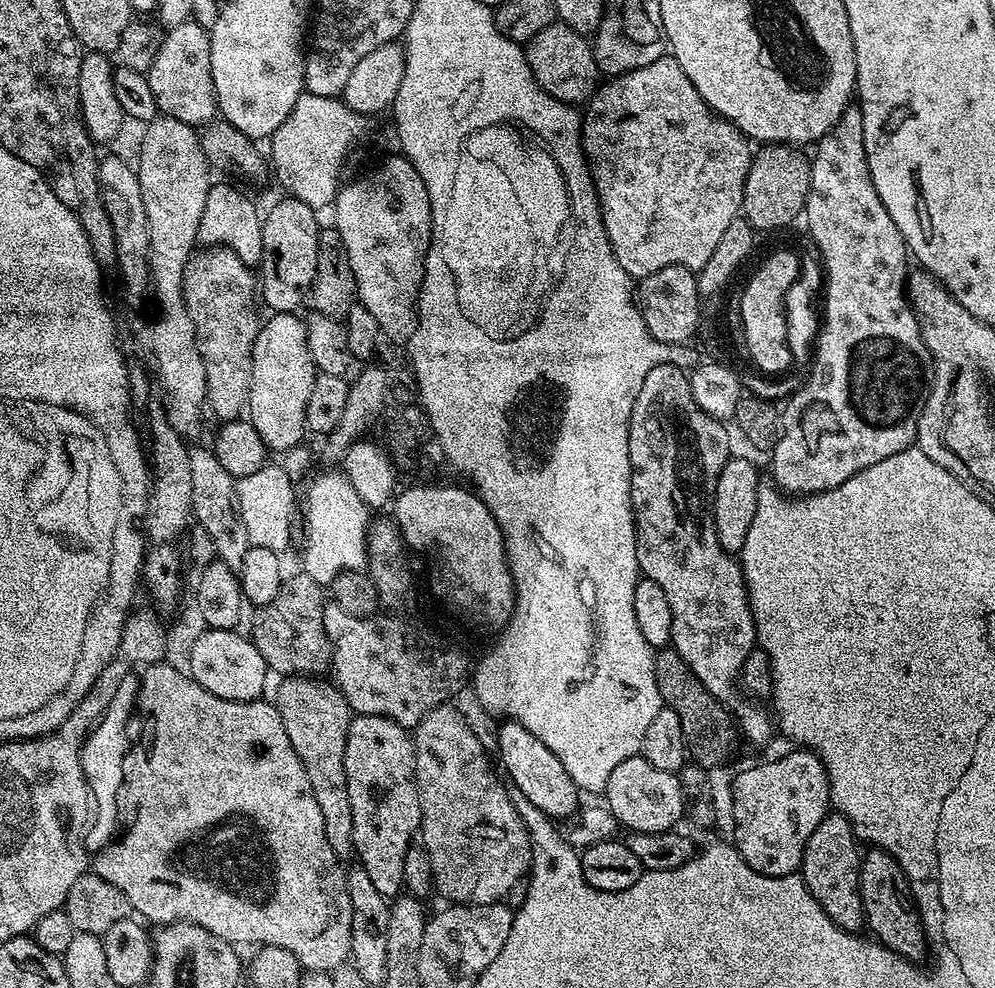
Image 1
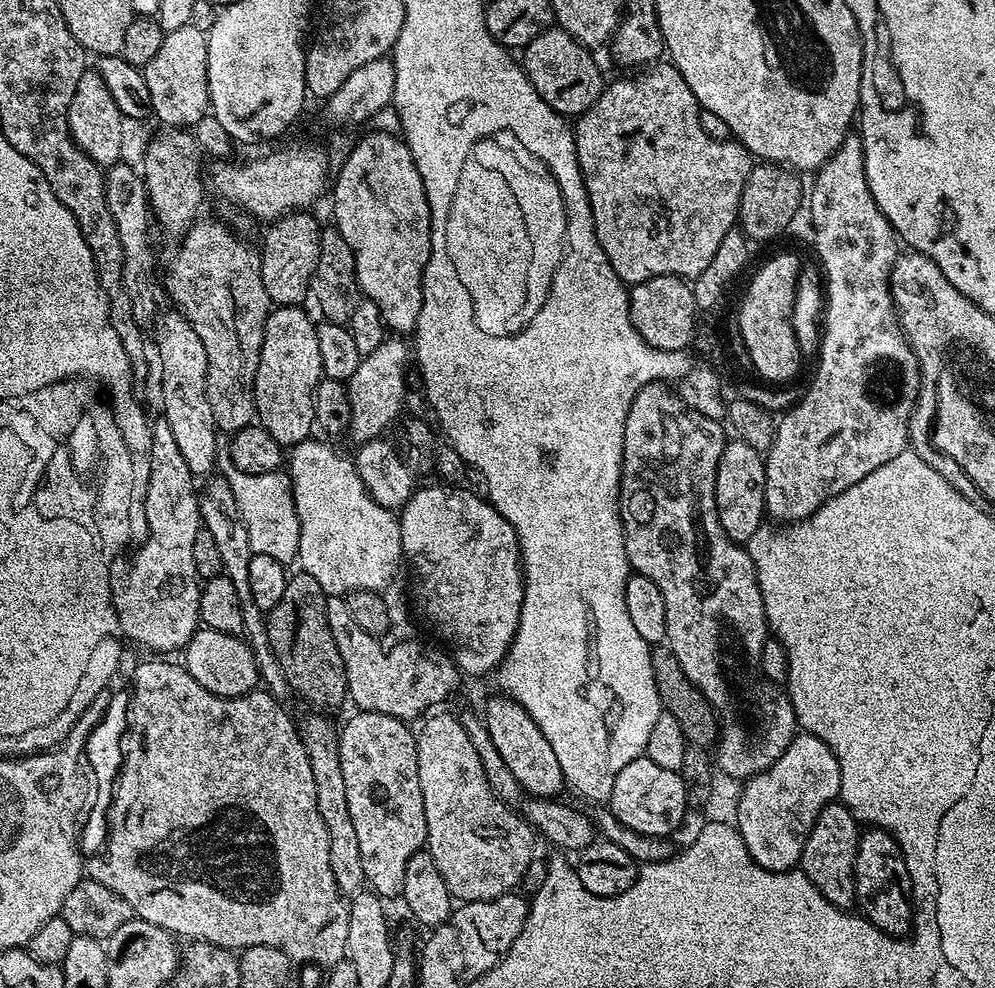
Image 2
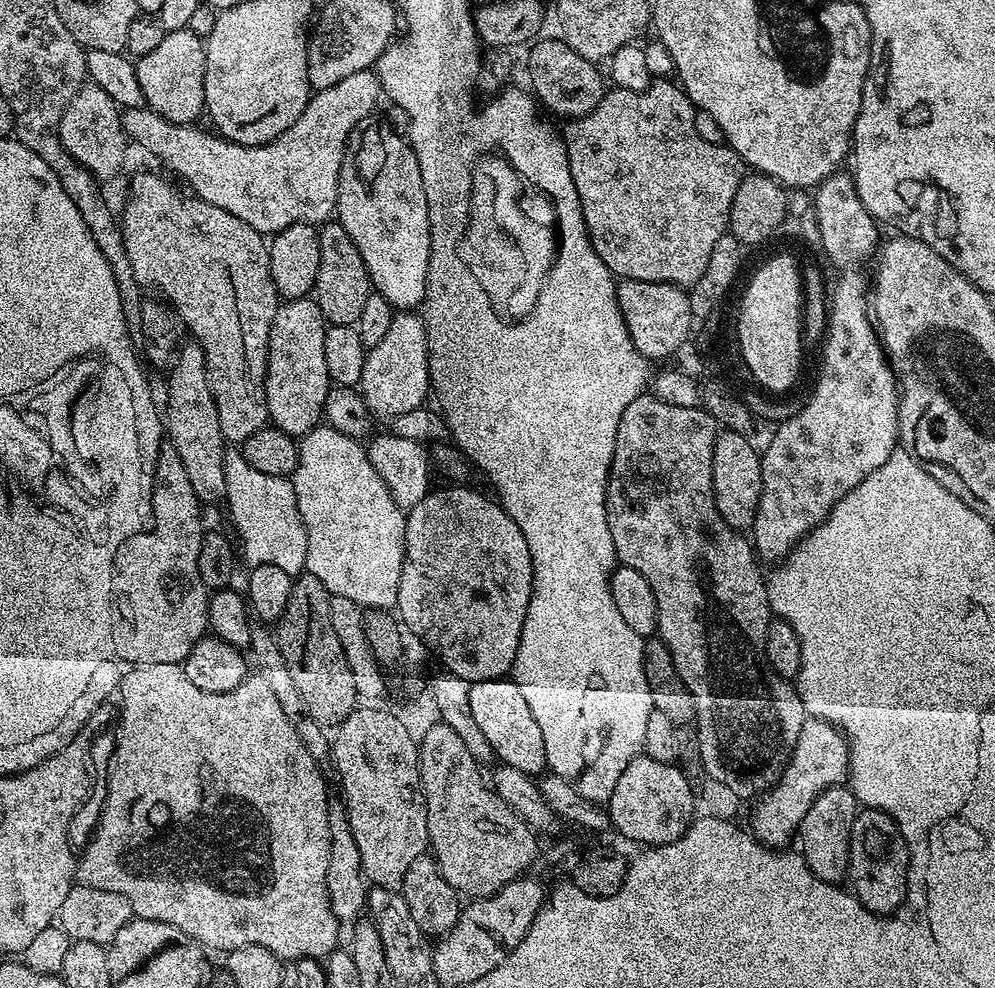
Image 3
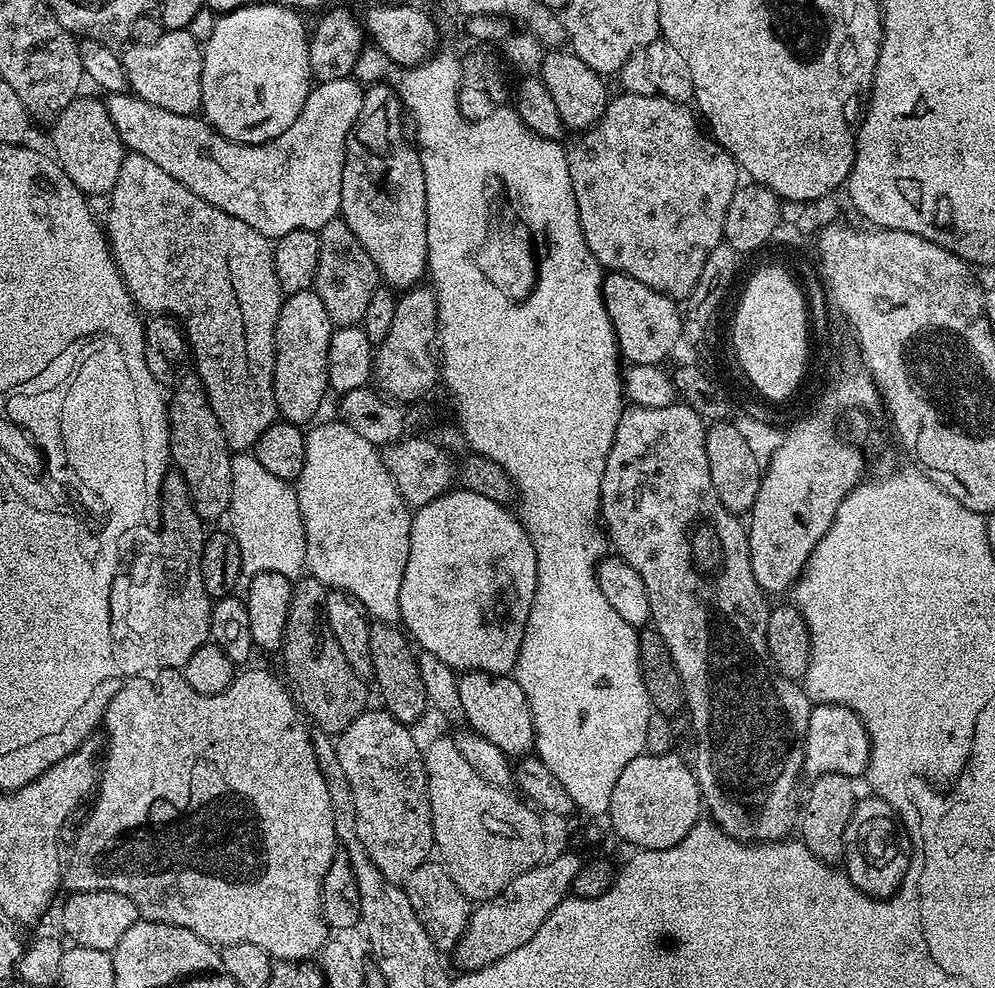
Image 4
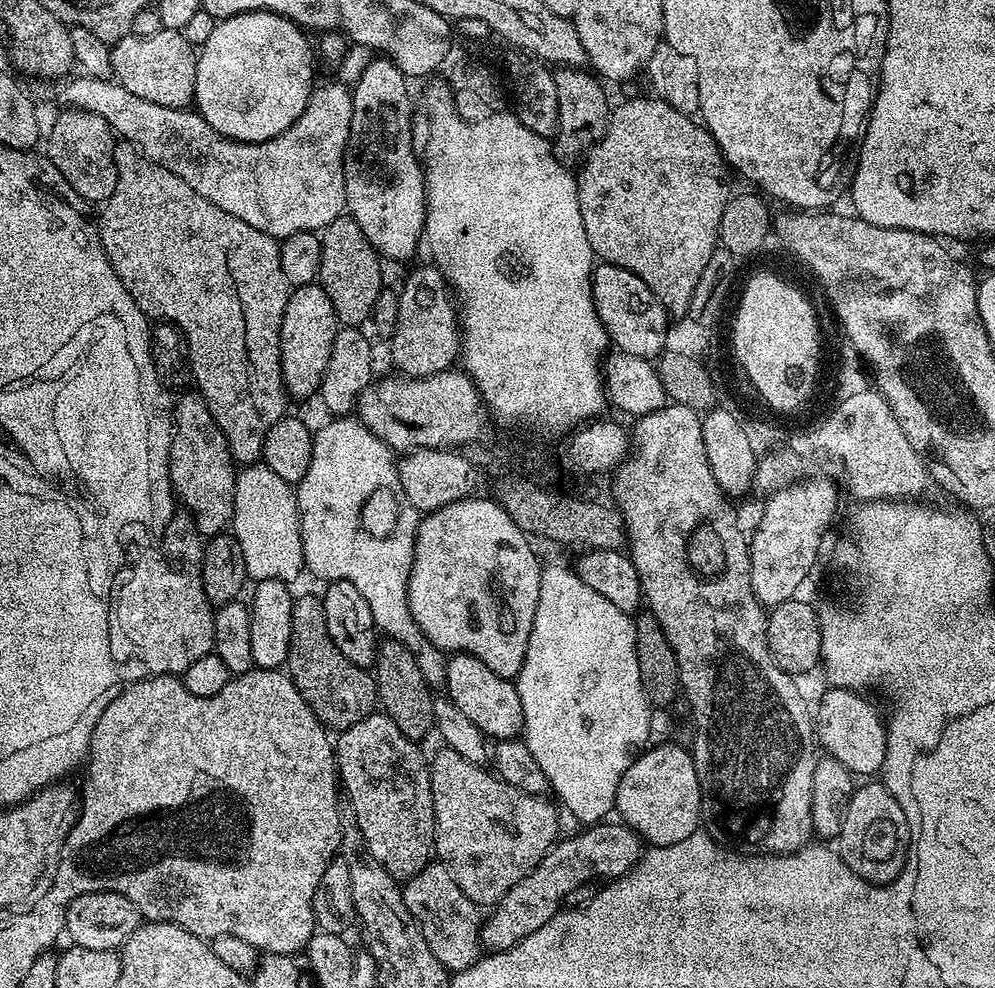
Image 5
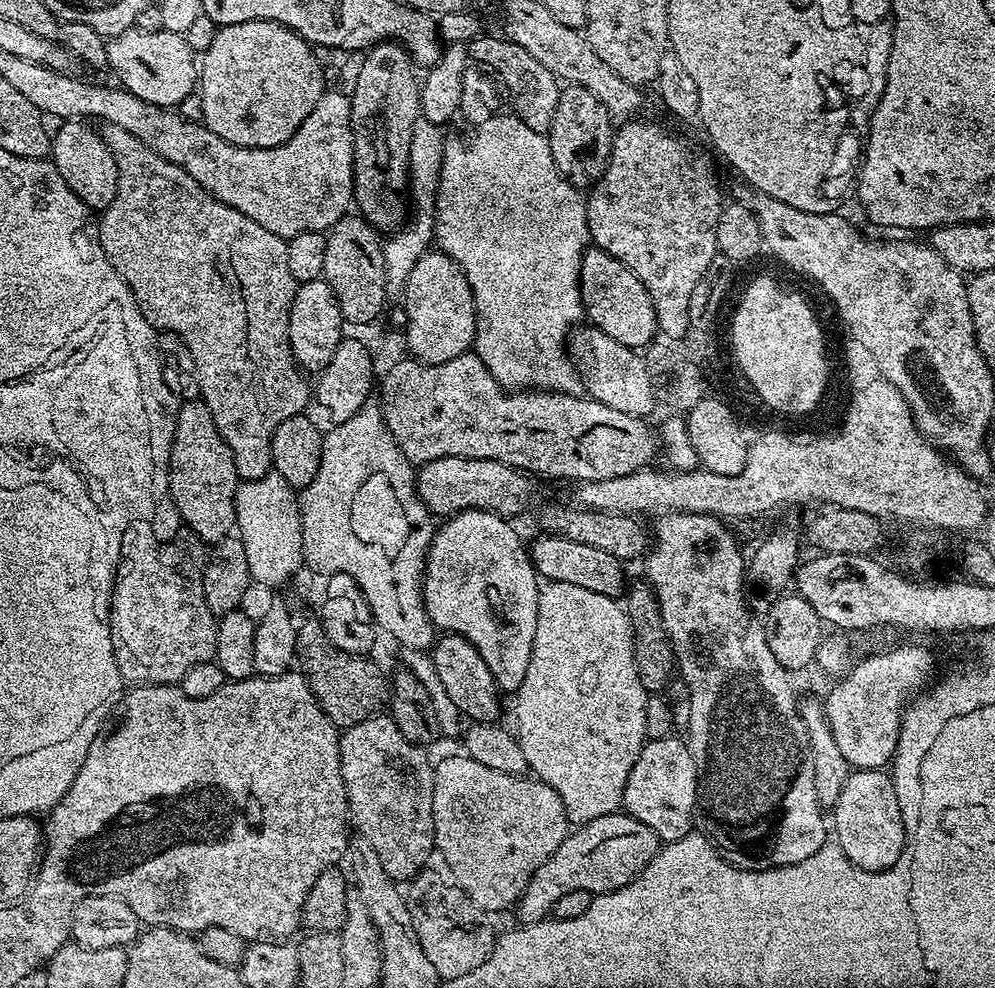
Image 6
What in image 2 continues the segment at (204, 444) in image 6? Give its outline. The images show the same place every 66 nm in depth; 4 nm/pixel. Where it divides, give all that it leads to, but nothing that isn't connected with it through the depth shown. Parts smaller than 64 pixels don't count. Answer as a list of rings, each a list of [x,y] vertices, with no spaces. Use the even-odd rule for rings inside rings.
[[[179,310],[165,311],[154,335],[154,352],[156,356],[160,355],[160,400],[164,403],[162,418],[174,433],[178,450],[182,450],[182,458],[186,458],[186,466],[190,466],[193,477],[211,477],[216,468],[215,436],[218,429],[214,422],[214,410],[210,410],[210,398],[206,394],[206,346],[202,346],[202,338],[194,334],[194,326],[190,326],[188,319]]]

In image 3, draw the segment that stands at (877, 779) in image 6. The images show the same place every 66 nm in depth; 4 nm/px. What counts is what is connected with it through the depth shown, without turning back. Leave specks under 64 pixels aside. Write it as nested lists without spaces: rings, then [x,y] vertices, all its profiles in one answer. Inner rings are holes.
[[[876,808],[857,811],[850,834],[850,858],[847,879],[852,880],[851,891],[875,916],[890,916],[903,904],[908,893],[908,843],[902,838],[902,830],[884,812]]]

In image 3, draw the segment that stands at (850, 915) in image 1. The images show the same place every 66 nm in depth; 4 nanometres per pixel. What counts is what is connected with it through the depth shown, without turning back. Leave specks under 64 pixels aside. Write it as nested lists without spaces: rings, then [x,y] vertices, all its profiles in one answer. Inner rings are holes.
[[[833,786],[818,794],[814,806],[810,806],[810,810],[806,810],[806,818],[802,818],[798,848],[806,866],[810,866],[812,873],[822,878],[822,882],[830,882],[837,886],[845,883],[850,858],[850,834],[857,811],[856,795],[852,793],[851,787]]]

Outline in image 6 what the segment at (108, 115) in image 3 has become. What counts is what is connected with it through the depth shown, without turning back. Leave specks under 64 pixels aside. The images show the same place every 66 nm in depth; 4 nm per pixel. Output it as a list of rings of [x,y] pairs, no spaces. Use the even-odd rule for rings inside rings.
[[[76,118],[63,121],[60,129],[55,129],[50,140],[50,159],[52,165],[62,174],[66,186],[86,202],[93,210],[109,208],[114,202],[114,194],[118,190],[118,166],[114,162],[114,154],[104,145],[104,137],[99,131],[91,128],[88,122]]]

